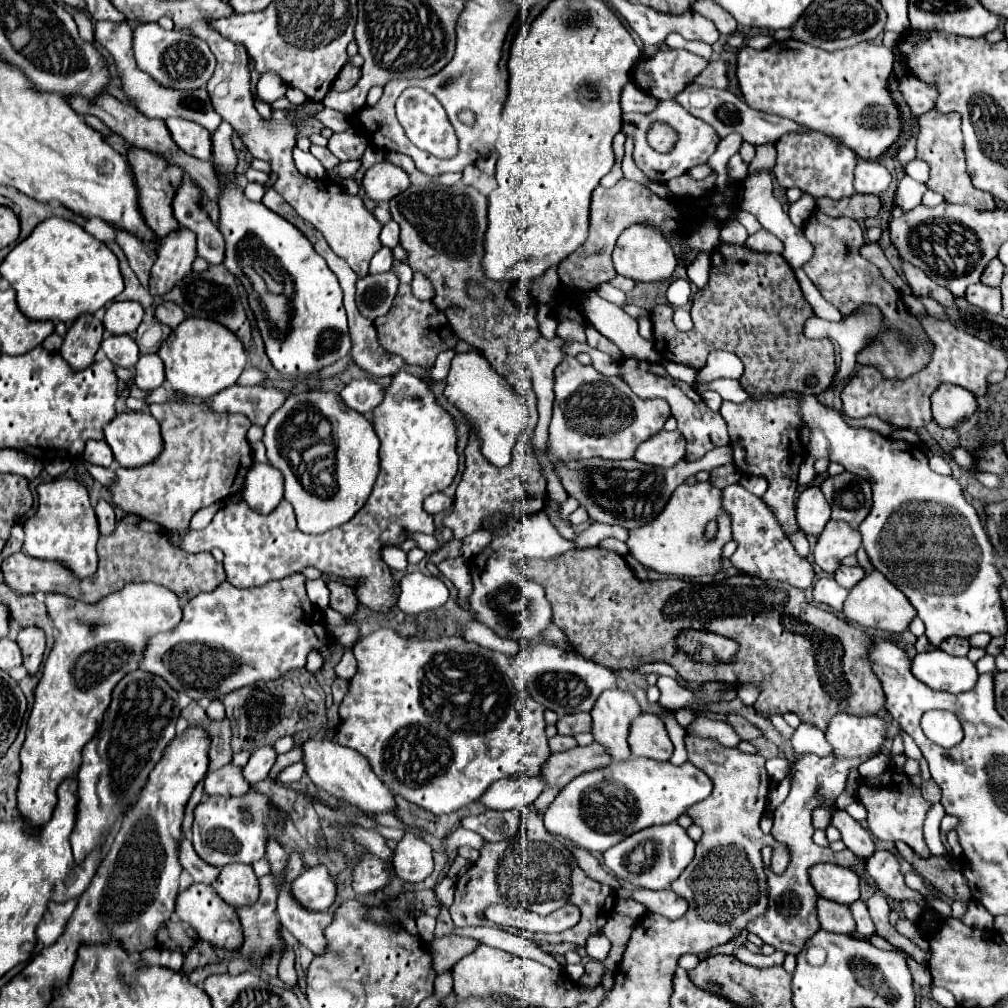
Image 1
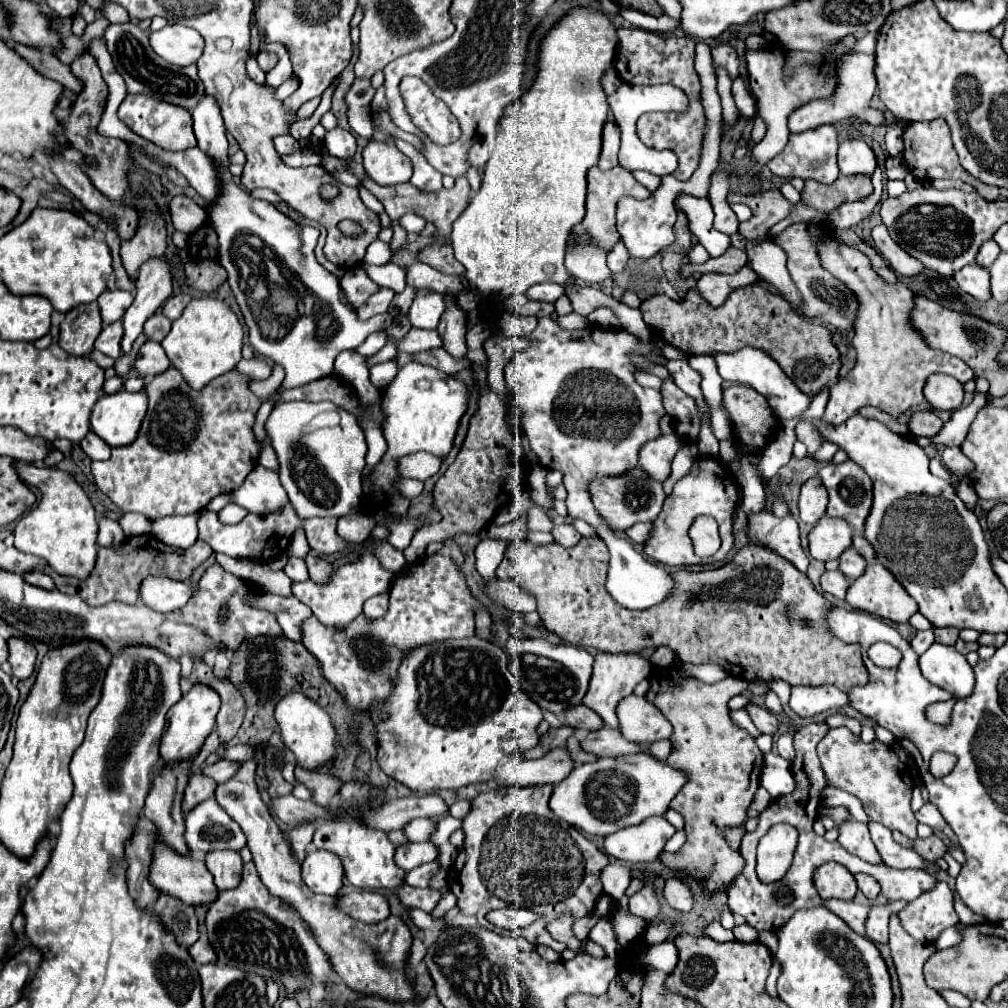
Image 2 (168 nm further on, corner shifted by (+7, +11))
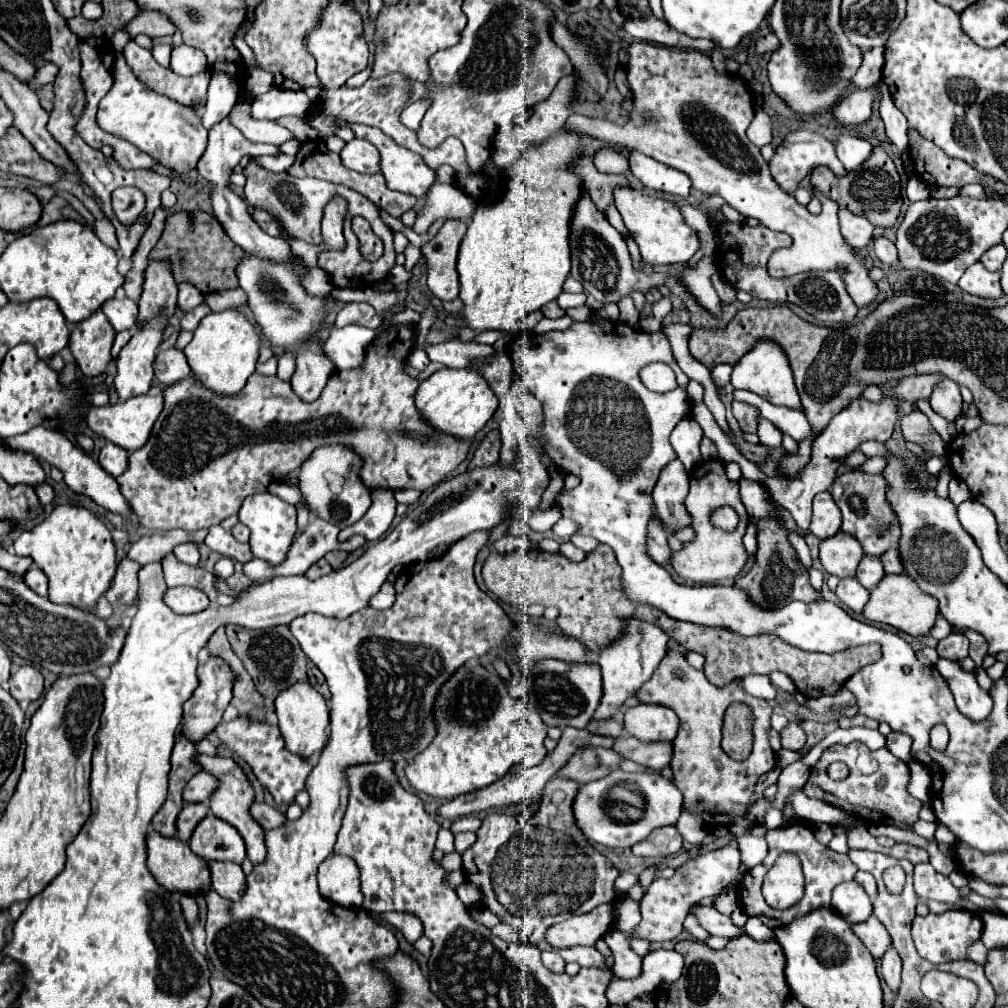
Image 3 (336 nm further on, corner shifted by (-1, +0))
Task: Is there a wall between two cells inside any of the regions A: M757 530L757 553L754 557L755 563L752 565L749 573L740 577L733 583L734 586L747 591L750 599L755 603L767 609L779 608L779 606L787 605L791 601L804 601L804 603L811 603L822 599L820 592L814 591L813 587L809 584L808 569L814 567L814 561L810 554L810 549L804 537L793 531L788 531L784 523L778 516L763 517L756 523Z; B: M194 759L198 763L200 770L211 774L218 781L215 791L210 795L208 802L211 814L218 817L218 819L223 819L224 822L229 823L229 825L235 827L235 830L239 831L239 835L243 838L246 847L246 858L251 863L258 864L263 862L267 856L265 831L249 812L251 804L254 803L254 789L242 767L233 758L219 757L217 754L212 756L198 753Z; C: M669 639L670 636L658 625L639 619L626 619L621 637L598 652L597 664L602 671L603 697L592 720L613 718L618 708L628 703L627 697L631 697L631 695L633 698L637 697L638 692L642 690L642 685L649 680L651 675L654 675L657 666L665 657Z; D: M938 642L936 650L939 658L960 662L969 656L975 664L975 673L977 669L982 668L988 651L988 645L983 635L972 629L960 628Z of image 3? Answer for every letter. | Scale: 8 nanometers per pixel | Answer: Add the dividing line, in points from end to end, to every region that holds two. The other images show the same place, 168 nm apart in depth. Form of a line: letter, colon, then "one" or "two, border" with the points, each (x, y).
A: two, border (789, 531), (786, 535), (788, 541), (793, 547), (798, 560), (807, 570)
B: one
C: one
D: two, border (958, 630), (969, 641), (968, 655)

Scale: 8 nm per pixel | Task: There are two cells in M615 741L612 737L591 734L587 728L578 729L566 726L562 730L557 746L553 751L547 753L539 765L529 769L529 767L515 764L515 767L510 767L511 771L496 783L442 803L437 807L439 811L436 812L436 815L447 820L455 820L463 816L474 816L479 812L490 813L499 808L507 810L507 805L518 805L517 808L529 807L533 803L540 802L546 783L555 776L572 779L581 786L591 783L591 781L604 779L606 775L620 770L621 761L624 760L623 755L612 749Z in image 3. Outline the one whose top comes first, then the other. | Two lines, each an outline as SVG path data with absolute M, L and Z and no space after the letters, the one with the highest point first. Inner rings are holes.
M566 726L562 730L562 735L557 742L557 746L553 751L547 753L547 756L539 765L535 765L535 767L530 767L531 769L529 769L529 767L515 764L515 767L510 767L511 771L506 773L496 783L484 789L459 795L446 803L442 803L441 806L437 807L439 811L436 812L436 815L447 820L455 820L463 816L474 816L474 814L479 812L485 811L490 813L490 811L497 811L499 808L507 810L507 805L518 805L517 808L523 806L529 807L533 803L540 802L546 783L553 779L553 777L558 776L560 769L567 765L568 760L571 759L572 755L578 749L589 746L613 748L615 741L612 737L591 734L587 728L578 729L572 726Z
M584 747L572 755L567 765L558 772L558 777L572 779L583 786L620 770L623 760L623 755L612 748Z

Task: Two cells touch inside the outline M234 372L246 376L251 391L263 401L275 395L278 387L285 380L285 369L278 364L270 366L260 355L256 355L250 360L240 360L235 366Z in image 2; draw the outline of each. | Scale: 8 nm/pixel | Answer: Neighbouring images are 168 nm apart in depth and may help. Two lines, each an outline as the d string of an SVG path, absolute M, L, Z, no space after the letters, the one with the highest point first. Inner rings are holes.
M256 355L255 358L242 359L235 366L234 372L246 376L249 382L261 381L271 376L272 369L269 363L266 363L262 356Z
M278 364L270 366L272 369L271 376L265 380L249 382L249 388L256 394L258 399L263 401L268 400L276 394L278 387L285 380L285 369Z

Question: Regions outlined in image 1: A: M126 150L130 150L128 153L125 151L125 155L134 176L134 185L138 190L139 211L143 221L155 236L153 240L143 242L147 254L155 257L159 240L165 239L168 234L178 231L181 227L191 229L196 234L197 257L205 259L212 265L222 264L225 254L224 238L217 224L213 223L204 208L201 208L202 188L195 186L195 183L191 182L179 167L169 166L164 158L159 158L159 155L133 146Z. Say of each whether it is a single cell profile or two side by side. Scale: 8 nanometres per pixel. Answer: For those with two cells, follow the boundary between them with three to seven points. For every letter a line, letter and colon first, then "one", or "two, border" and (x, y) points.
A: two, border (184, 175), (171, 203), (173, 217), (180, 226)

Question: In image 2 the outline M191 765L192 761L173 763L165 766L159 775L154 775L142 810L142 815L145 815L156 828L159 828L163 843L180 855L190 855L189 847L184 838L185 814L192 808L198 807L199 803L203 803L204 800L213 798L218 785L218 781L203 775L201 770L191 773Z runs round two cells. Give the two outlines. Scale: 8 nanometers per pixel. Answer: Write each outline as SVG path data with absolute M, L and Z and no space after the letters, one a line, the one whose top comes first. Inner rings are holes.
M181 761L165 766L159 775L152 777L150 790L147 793L142 815L154 823L159 828L163 843L170 846L180 855L190 855L189 847L184 838L186 823L184 820L185 813L182 811L184 800L184 790L190 780L190 767L192 761Z
M203 771L191 773L190 780L184 790L184 800L182 811L188 813L192 808L198 807L199 803L211 799L215 796L218 781L210 776L203 775Z

